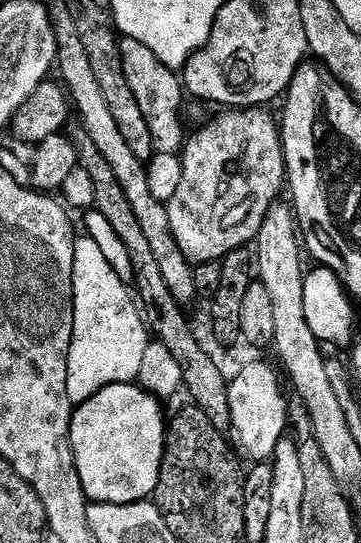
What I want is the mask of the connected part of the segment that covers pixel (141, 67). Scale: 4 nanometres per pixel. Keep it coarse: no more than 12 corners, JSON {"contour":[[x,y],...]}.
{"contour":[[123,38],[128,89],[152,129],[155,152],[178,155],[188,131],[179,72]]}

